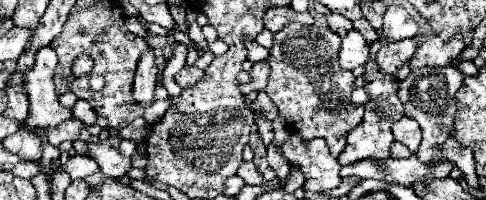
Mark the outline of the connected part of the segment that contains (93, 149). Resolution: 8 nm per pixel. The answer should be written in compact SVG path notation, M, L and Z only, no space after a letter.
M75 140L73 142L73 148L79 152L79 154L87 154L91 156L95 162L99 162L99 168L105 176L125 176L127 170L131 168L131 160L121 156L117 152L117 148L105 144L105 142L83 142L83 140Z

